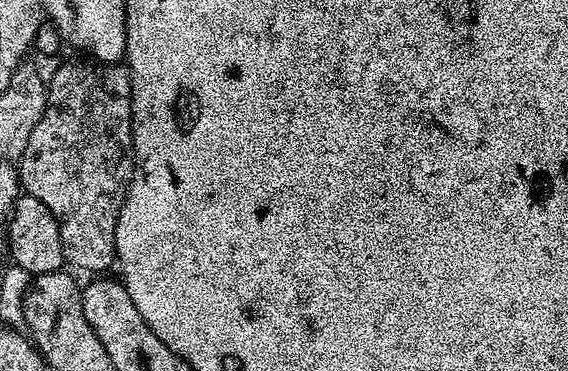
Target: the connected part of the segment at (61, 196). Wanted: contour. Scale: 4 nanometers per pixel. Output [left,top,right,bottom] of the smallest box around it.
[19,58,133,274]

